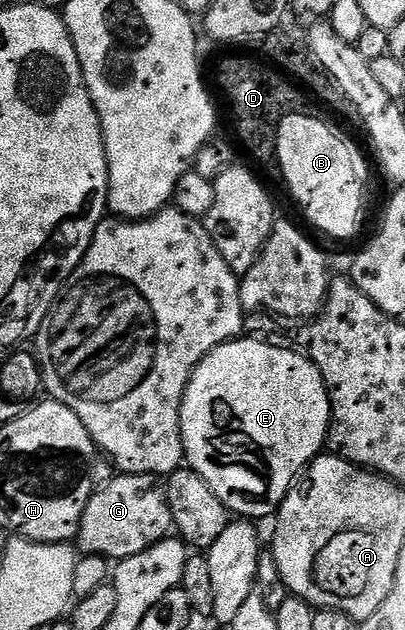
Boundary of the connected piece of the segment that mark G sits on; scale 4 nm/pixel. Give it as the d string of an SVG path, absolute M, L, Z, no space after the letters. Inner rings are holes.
M118 473L108 484L94 489L77 529L76 549L85 556L120 560L170 537L174 529L171 508L164 489L153 482L156 481L151 474Z

